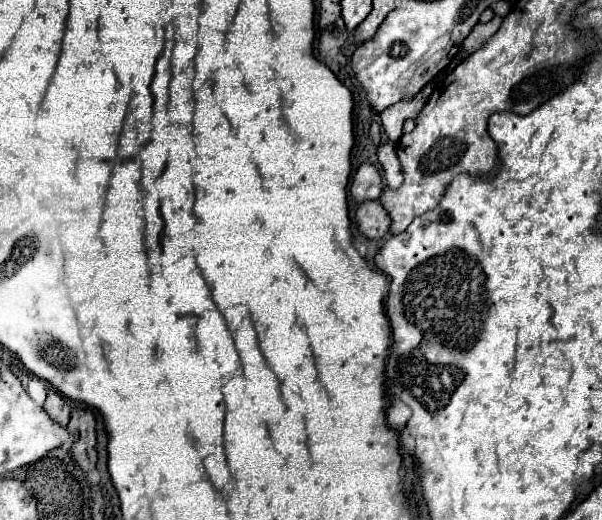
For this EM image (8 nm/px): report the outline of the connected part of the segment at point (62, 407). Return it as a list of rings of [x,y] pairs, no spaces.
[[[47,389],[47,399],[45,399],[45,403],[43,403],[43,409],[59,423],[59,425],[67,425],[69,423],[69,409],[71,409],[71,405],[69,405],[69,401],[67,401],[67,397],[63,397],[59,391],[55,391],[55,389]]]

